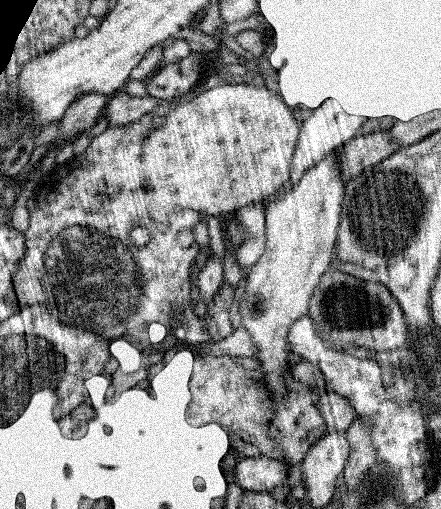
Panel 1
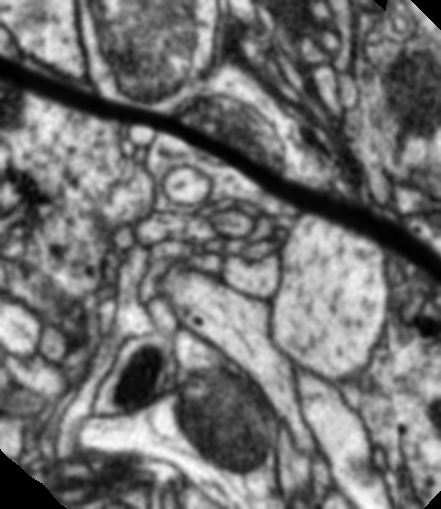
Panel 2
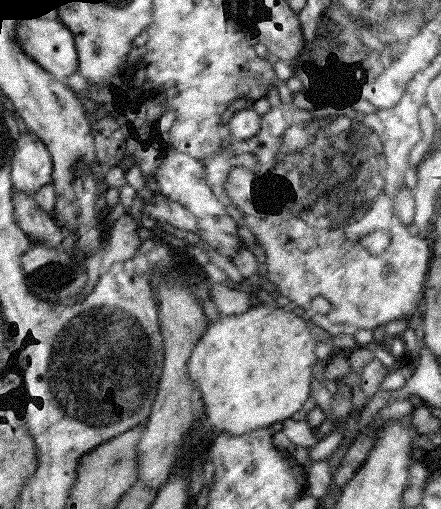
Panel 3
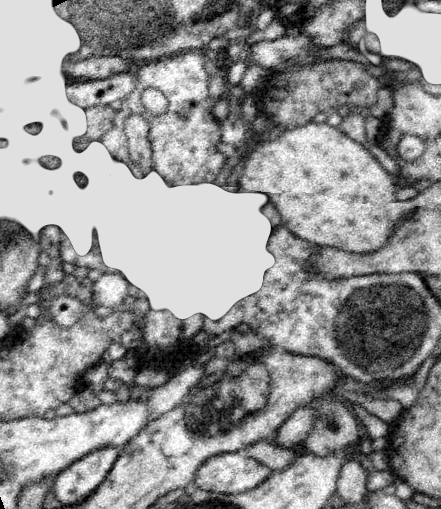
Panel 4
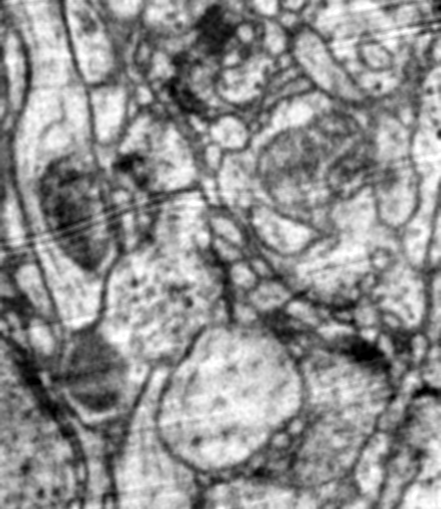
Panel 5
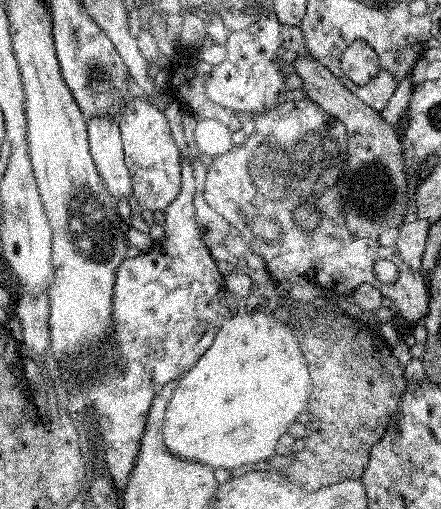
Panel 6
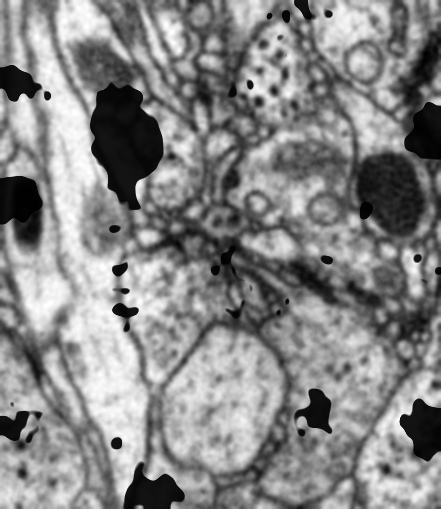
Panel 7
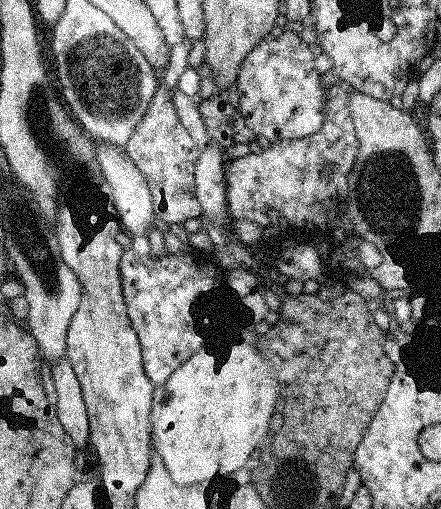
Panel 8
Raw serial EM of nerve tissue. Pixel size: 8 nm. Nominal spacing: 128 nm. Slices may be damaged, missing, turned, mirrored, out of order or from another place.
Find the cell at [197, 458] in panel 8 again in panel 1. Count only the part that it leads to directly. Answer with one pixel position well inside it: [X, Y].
[229, 146]

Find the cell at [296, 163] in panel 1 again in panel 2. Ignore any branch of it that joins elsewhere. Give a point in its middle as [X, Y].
[343, 437]

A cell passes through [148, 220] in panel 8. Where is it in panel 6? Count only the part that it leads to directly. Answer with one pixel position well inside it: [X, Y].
[107, 147]

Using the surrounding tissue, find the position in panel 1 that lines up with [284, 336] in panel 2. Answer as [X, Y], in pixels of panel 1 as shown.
[287, 176]

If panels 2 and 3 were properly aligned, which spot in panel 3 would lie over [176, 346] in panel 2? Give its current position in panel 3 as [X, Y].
[110, 277]

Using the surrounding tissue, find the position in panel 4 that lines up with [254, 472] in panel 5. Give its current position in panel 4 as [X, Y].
[390, 143]

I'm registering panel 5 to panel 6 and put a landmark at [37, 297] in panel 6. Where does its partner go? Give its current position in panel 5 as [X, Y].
[45, 308]

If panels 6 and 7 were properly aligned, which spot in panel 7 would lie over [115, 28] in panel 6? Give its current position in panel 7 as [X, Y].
[124, 30]

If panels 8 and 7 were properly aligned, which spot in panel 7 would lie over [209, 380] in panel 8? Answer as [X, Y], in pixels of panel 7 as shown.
[208, 377]

